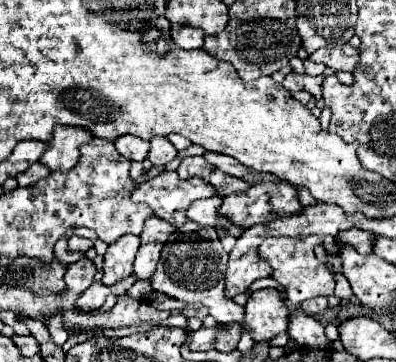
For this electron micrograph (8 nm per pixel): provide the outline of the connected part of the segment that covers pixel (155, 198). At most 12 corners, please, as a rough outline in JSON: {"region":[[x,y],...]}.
{"region":[[177,172],[139,184],[131,200],[181,228],[187,206],[215,188],[205,180],[179,180]]}

